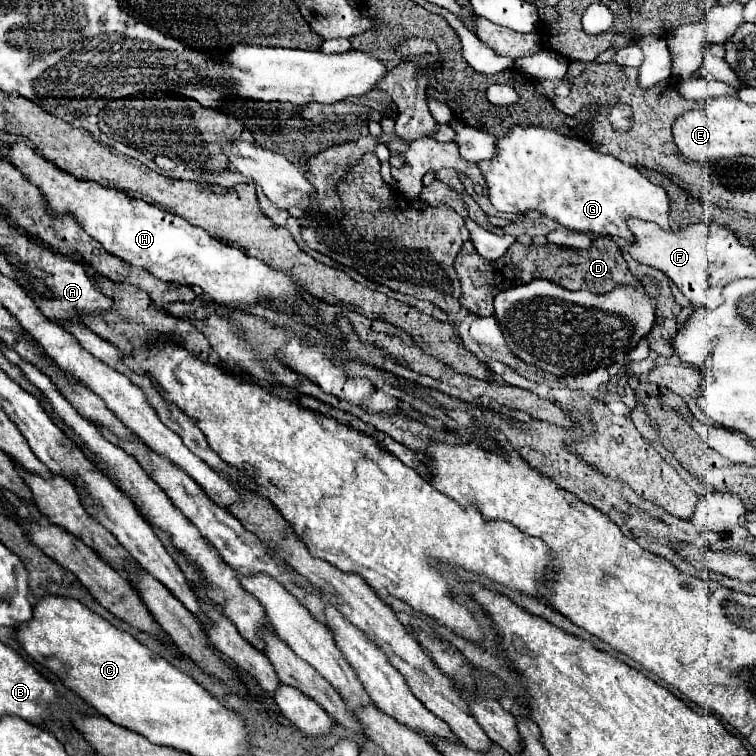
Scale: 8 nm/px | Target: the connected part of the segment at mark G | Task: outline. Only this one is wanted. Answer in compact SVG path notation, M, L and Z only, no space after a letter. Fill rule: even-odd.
M516 126L496 140L496 148L498 154L492 160L482 160L478 168L488 184L490 202L500 212L524 214L526 210L540 210L568 230L612 238L620 236L626 240L634 240L626 216L670 228L664 188L646 180L636 168L596 152L584 140L568 138L550 128Z

